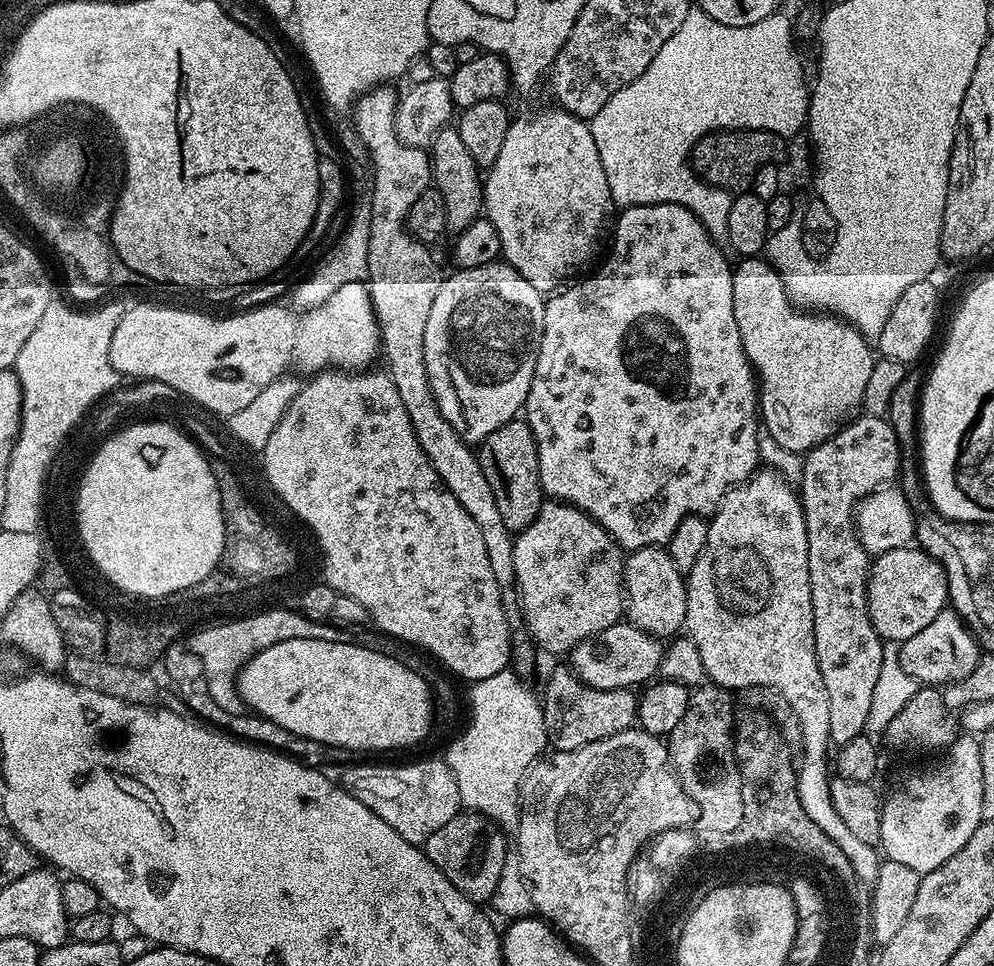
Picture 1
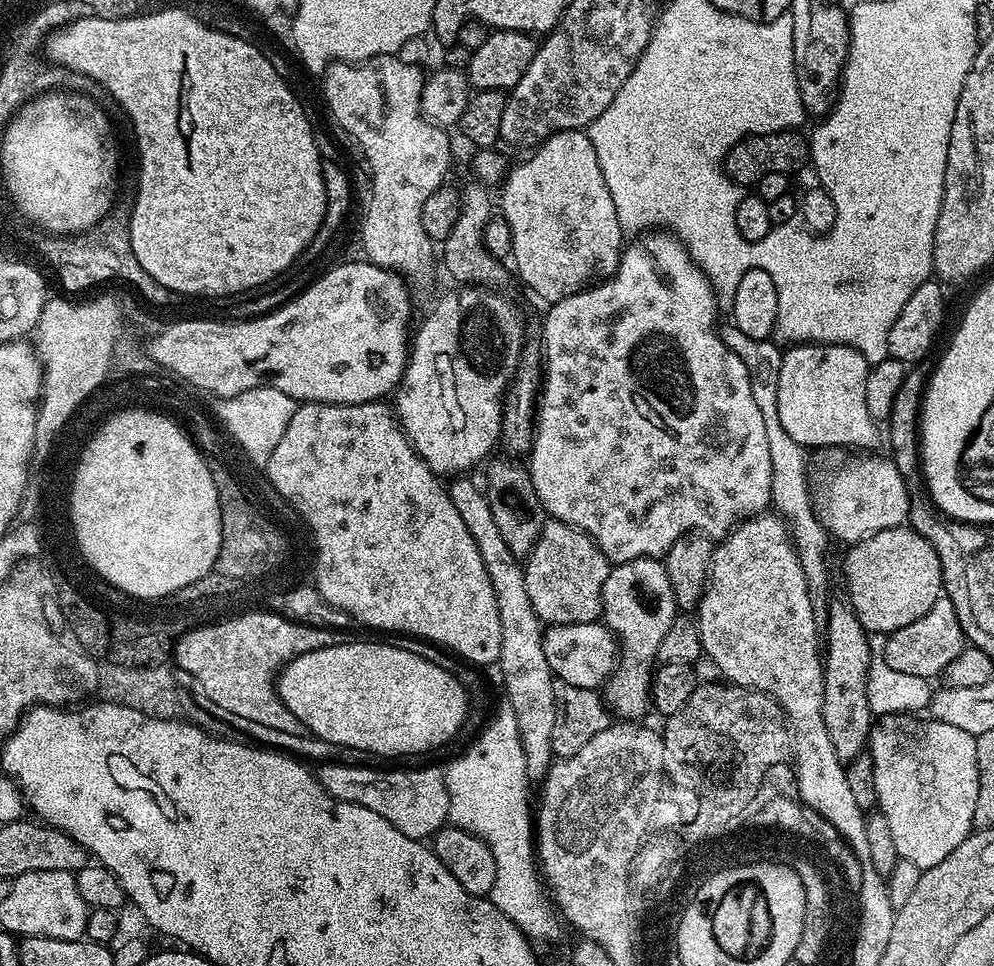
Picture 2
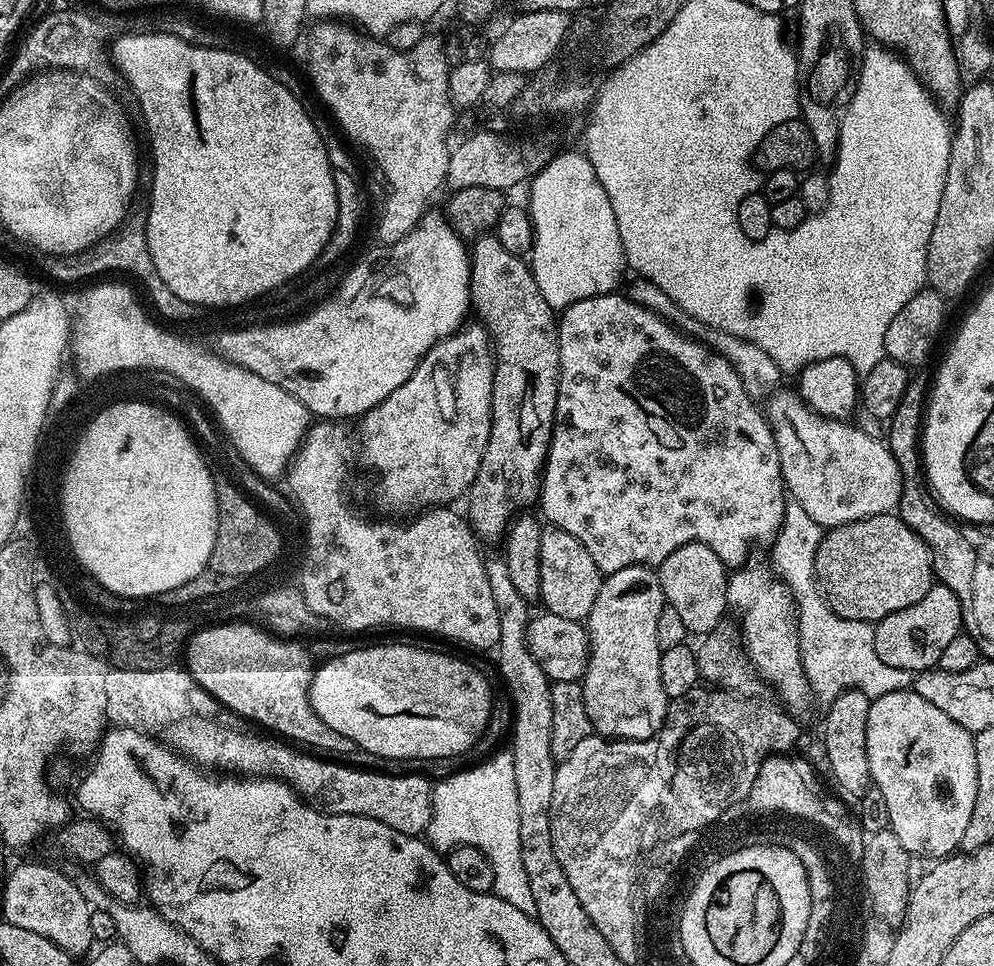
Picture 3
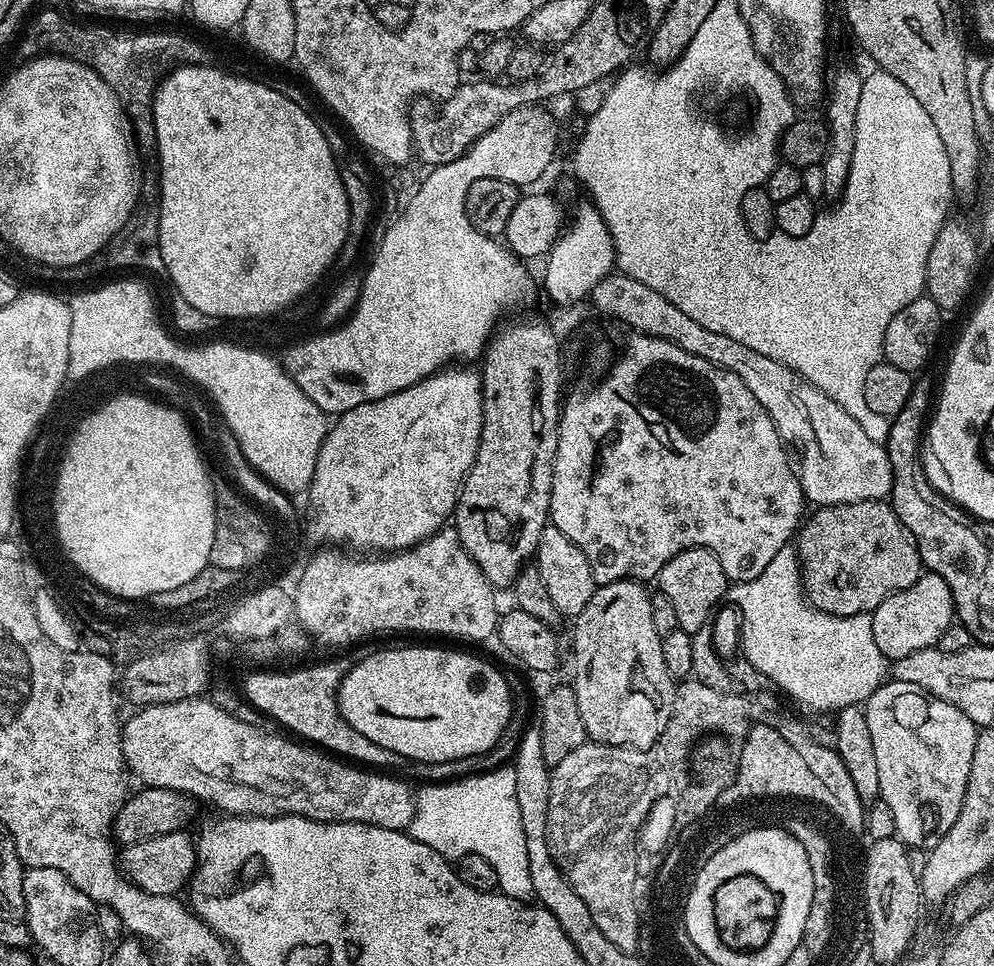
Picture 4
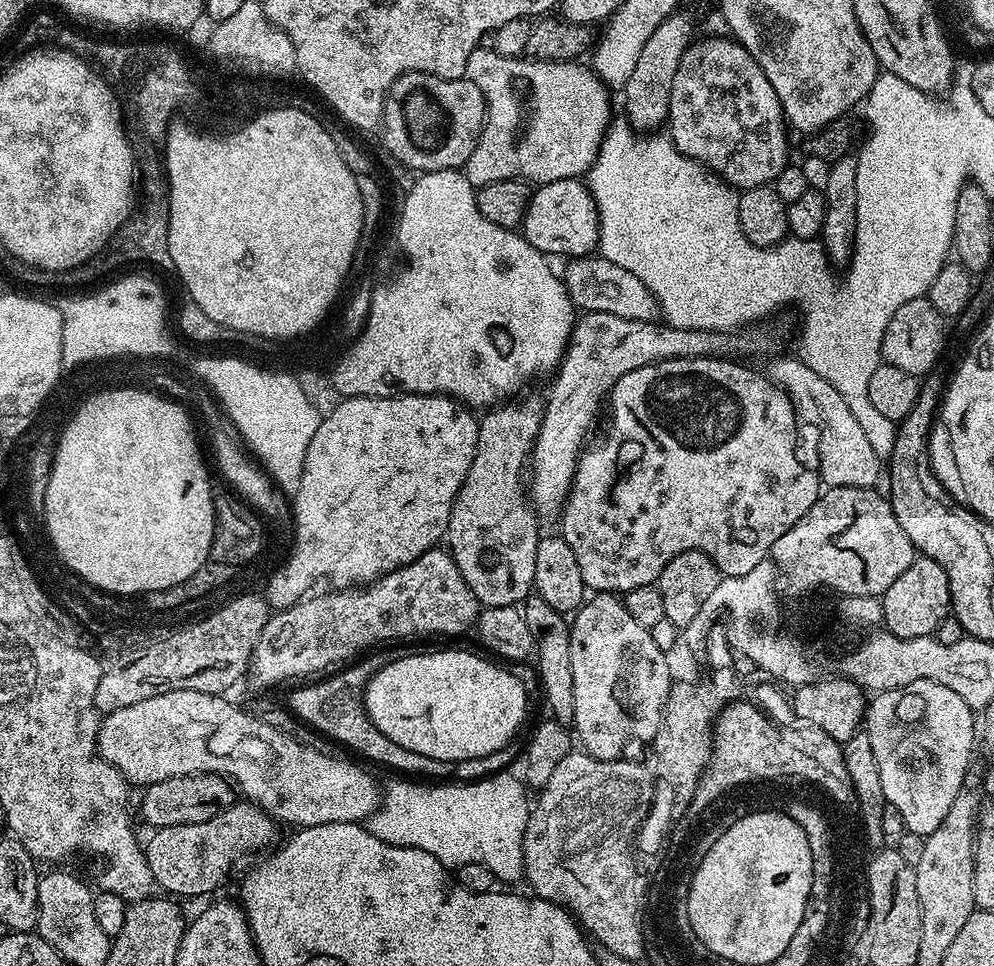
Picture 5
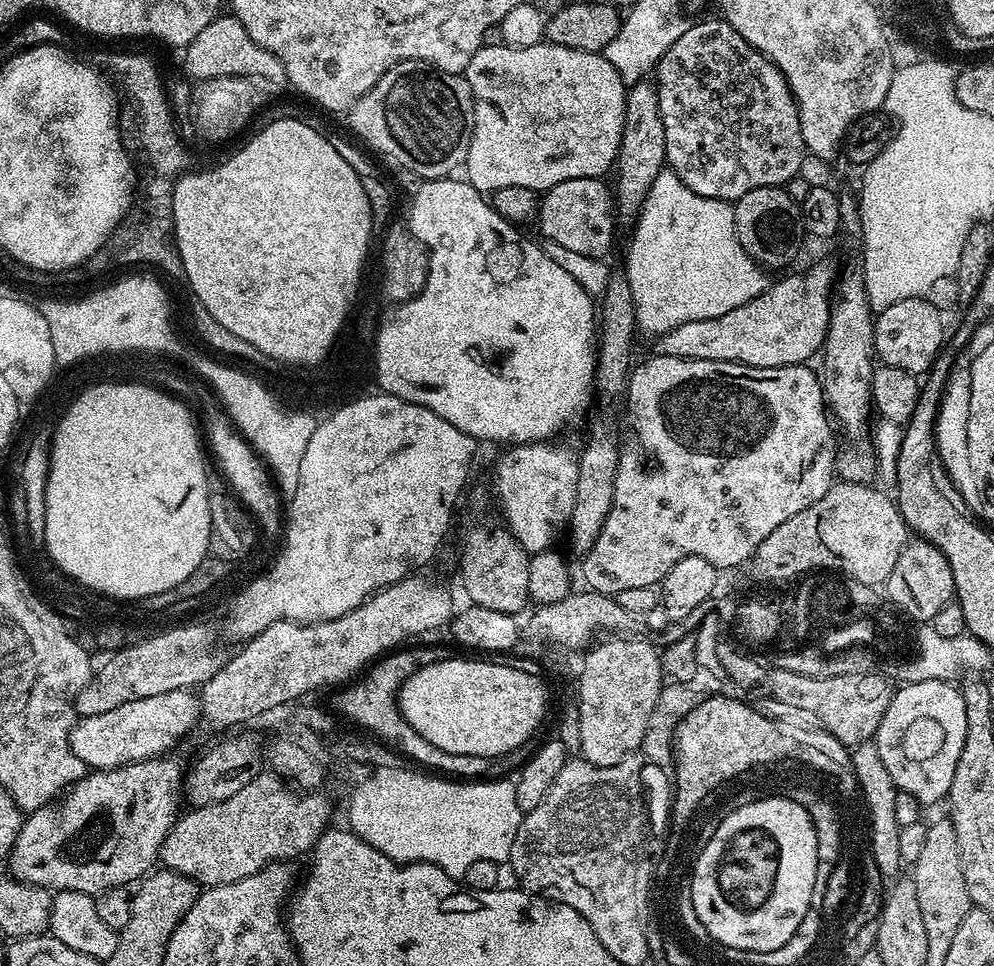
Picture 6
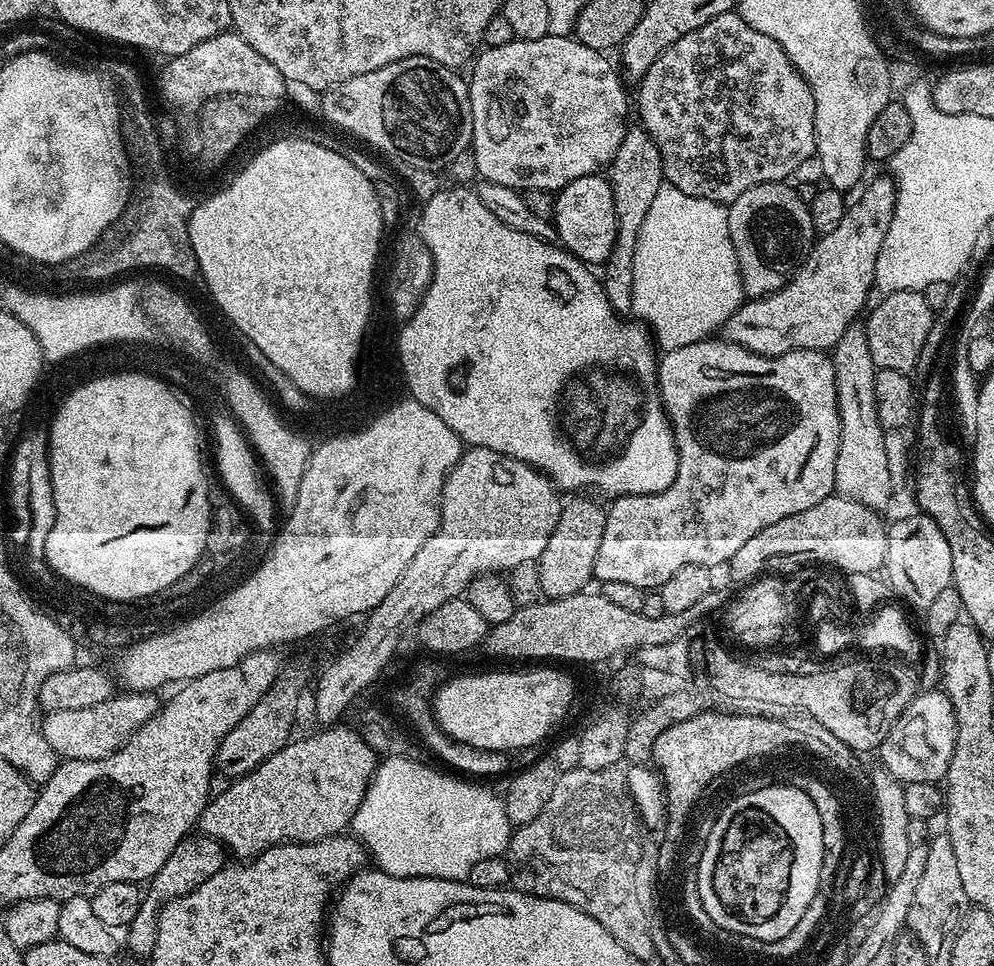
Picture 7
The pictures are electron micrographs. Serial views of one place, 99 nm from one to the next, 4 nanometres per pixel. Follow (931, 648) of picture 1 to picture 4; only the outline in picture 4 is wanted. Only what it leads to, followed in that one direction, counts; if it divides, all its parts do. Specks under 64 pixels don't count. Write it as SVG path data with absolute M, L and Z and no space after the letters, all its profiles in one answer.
M925 571L914 586L892 593L870 615L874 643L878 650L882 650L885 660L895 662L910 654L918 654L920 650L937 647L942 634L946 634L948 627L954 623L956 608L950 586L938 574Z

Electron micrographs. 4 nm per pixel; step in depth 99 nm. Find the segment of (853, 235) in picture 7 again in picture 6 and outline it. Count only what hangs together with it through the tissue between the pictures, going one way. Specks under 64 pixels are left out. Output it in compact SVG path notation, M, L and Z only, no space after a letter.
M820 260L817 264L810 265L805 272L796 272L793 276L782 277L781 280L773 279L768 289L758 294L758 298L750 298L750 302L742 302L742 306L729 310L718 318L702 318L694 322L682 322L682 326L674 326L674 330L662 334L655 341L655 355L687 360L734 362L755 368L808 364L811 356L815 352L817 355L824 347L828 323L832 317L832 289L837 275L837 265L832 265L828 260Z

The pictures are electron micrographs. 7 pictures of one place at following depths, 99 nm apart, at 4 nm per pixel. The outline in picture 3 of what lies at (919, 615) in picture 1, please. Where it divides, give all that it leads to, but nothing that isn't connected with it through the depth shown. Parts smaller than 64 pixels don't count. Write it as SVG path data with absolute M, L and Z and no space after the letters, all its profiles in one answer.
M887 512L874 518L843 524L837 528L827 529L818 546L816 555L816 579L820 581L820 590L828 599L828 605L842 618L867 620L875 622L914 606L930 590L934 583L932 570L932 551L922 539L899 515Z

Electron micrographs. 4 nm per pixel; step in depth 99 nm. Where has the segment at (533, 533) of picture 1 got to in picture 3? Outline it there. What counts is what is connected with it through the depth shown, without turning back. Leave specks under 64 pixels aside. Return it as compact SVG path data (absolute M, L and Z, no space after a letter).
M542 527L542 590L539 603L544 604L550 614L587 621L594 598L598 598L601 579L602 574L598 566L594 566L594 558L590 558L586 546L582 546L574 534L566 534L566 530L561 528Z

